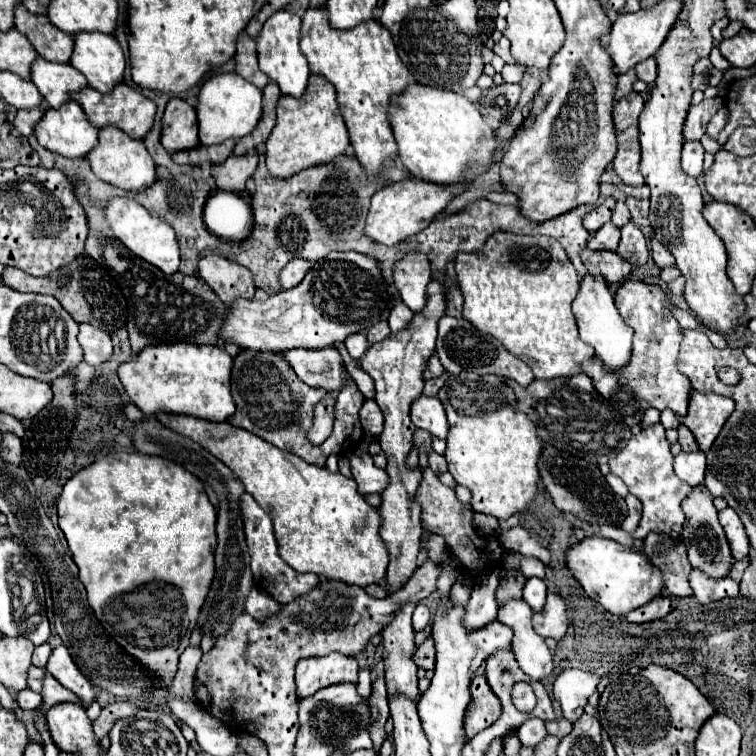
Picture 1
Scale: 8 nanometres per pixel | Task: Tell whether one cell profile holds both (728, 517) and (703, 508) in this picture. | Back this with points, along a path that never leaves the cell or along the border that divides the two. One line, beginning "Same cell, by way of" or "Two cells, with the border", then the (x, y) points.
Two cells, with the border (718, 511), (718, 519), (732, 548), (734, 561)

